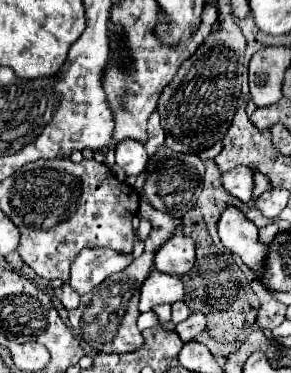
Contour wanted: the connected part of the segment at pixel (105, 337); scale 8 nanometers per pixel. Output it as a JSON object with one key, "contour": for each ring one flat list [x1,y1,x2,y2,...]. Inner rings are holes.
{"contour":[[141,204,139,218,149,218,153,224,153,230,149,238,145,240,145,252,133,260,131,266,127,266,123,272,109,276,103,280,97,288,93,288,89,294,81,296,79,308,69,312,69,322,75,332,75,336,83,338,93,350,97,352,135,352,143,346,143,336,137,328,137,318,139,318,139,292,145,282,145,278,151,274,153,264,155,264,155,252,175,234,175,230,181,226,179,218,173,218,165,212,153,210,147,204]]}

